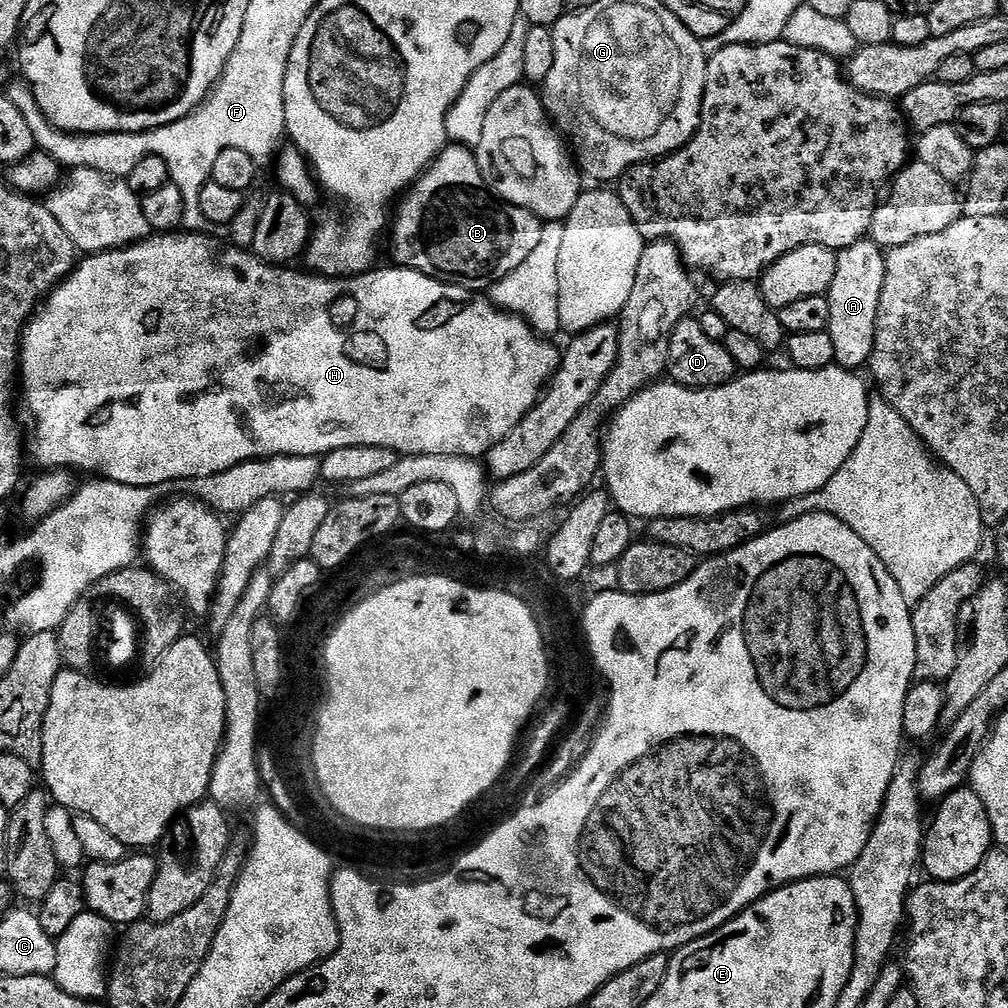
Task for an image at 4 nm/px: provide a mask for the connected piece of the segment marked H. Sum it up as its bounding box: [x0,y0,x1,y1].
[18,230,562,489]

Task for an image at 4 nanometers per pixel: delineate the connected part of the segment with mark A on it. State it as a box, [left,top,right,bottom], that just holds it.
[827,238,886,370]

